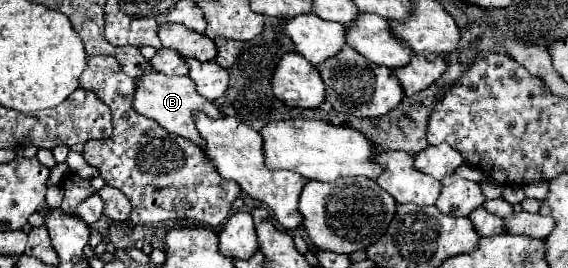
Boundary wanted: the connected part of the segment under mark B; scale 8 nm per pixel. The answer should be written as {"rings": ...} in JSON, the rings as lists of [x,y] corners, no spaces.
{"rings":[[[147,73],[141,79],[137,79],[133,107],[141,115],[147,115],[147,117],[155,119],[157,123],[161,123],[161,127],[165,127],[169,133],[187,137],[189,141],[193,141],[199,147],[205,147],[205,139],[199,135],[199,131],[195,127],[195,113],[203,111],[203,113],[209,113],[211,117],[225,117],[221,113],[221,109],[215,107],[213,101],[209,101],[197,93],[191,77],[177,77],[177,75],[169,77],[165,73]]]}

